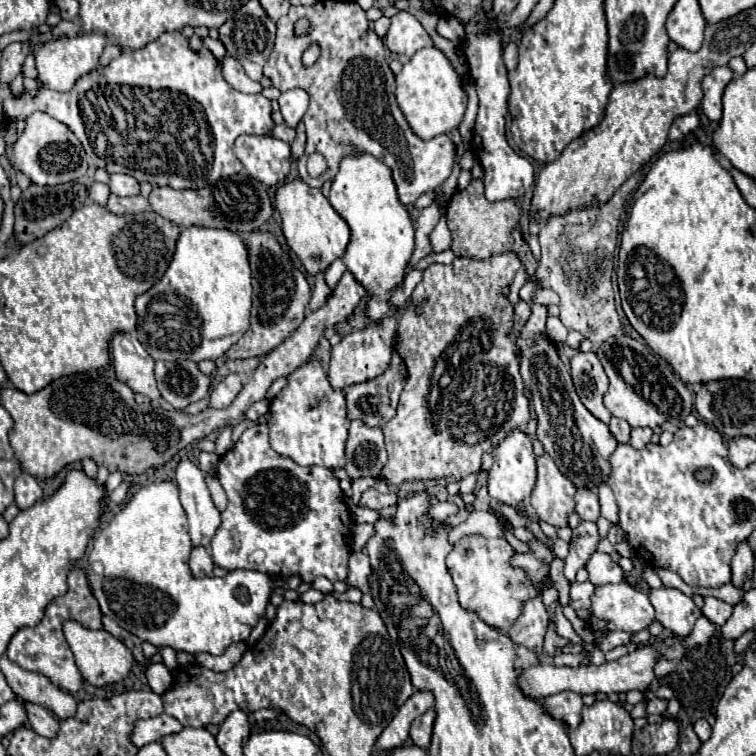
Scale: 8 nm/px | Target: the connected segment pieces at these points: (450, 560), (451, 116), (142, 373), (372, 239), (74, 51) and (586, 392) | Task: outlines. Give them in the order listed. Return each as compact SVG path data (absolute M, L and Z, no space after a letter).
M465 536L461 538L453 552L447 556L447 568L453 576L453 582L459 592L459 602L467 610L475 610L479 618L501 632L507 632L509 626L521 614L521 602L535 596L539 588L525 584L523 570L515 570L509 560L513 548L505 538L483 538L483 536Z
M435 46L417 50L405 62L403 70L397 74L395 94L409 126L423 140L431 140L439 134L449 134L451 130L455 130L461 124L467 106L467 94L461 86L459 74L447 60L447 56Z
M117 332L113 336L111 362L113 362L117 378L125 382L135 394L141 394L149 400L161 400L155 374L153 374L155 360L139 344L137 334Z
M369 154L341 160L339 172L331 184L329 202L351 228L351 240L343 254L343 264L367 290L369 300L365 304L365 312L371 322L379 324L393 312L389 300L395 290L403 286L415 248L415 230L409 212L397 198L391 170Z
M87 32L87 34L75 36L75 38L61 36L61 38L45 42L35 54L37 70L39 70L39 78L37 80L43 82L45 86L49 86L51 90L69 92L83 74L87 74L87 72L97 68L99 56L103 54L105 44L107 44L107 38L105 38L105 34L99 34L99 32Z
M577 352L571 358L571 376L585 408L595 418L607 424L611 418L609 410L603 406L603 394L607 392L607 376L595 352Z

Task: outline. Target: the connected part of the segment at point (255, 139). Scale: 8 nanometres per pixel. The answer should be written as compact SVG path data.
M243 134L235 140L235 156L247 174L267 186L277 186L289 172L291 148L273 136Z

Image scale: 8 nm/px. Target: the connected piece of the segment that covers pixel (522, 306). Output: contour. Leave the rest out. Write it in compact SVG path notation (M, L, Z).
M521 300L517 306L515 306L515 314L517 314L517 320L515 320L515 328L519 330L525 322L527 322L527 318L531 316L531 308Z

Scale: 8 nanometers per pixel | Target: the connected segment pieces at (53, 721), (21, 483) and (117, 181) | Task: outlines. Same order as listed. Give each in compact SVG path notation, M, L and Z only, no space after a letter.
M23 702L23 708L27 710L27 722L29 722L29 726L37 734L47 736L47 738L53 738L57 734L59 720L49 710L45 710L39 704L31 704L31 702Z
M21 472L15 480L15 504L25 510L43 498L43 490L29 472Z
M111 174L109 188L117 196L135 196L135 194L139 194L139 182L135 182L135 178L131 178L129 174Z

